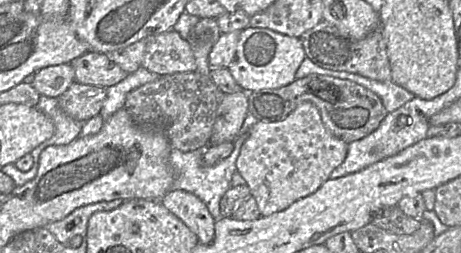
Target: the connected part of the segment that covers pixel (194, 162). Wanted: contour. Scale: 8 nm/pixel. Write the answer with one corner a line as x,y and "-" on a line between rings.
240,131
239,135
233,141
234,148
230,155
209,167
202,164
202,157
207,147
192,151
180,151
172,148
170,153
170,163
174,176
172,190
185,190
195,194
206,204
215,220
220,219
223,216
220,211
220,200
223,194
231,187
232,176
237,171
236,160
246,138
247,133
241,133

